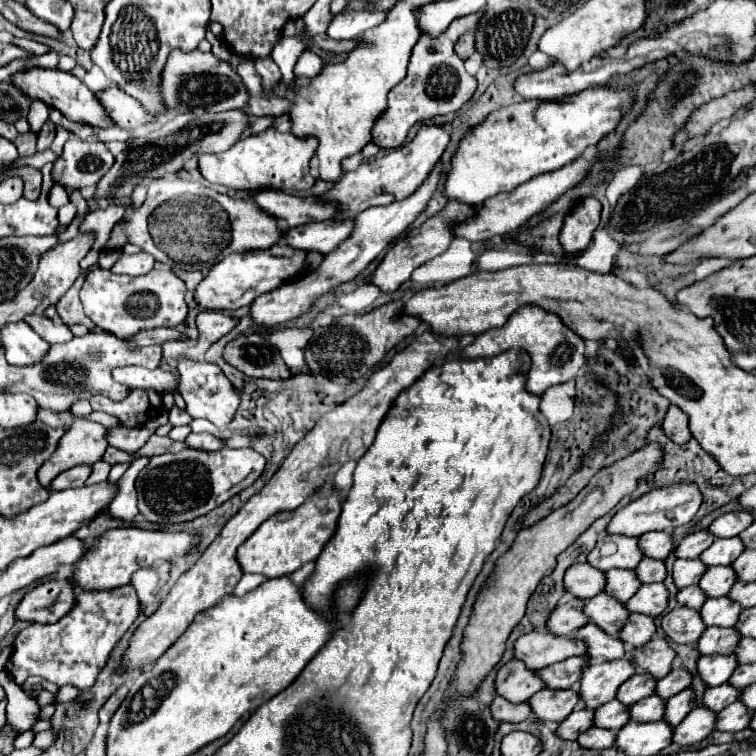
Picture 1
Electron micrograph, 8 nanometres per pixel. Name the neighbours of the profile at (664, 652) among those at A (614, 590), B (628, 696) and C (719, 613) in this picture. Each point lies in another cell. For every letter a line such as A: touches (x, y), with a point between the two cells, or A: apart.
A: apart
B: touches (647, 674)
C: apart

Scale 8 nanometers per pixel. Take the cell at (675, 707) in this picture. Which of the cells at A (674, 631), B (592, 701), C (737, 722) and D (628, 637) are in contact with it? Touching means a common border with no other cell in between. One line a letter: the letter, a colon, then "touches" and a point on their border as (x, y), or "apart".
A: apart
B: apart
C: apart
D: apart

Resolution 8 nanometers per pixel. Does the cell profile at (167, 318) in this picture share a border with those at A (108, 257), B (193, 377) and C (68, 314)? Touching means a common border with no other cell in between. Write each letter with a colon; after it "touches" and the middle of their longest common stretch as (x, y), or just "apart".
A: touches (103, 267)
B: apart
C: touches (82, 304)

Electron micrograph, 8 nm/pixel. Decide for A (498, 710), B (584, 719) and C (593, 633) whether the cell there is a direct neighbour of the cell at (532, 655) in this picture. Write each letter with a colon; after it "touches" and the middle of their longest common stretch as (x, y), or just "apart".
A: apart
B: apart
C: touches (580, 641)

